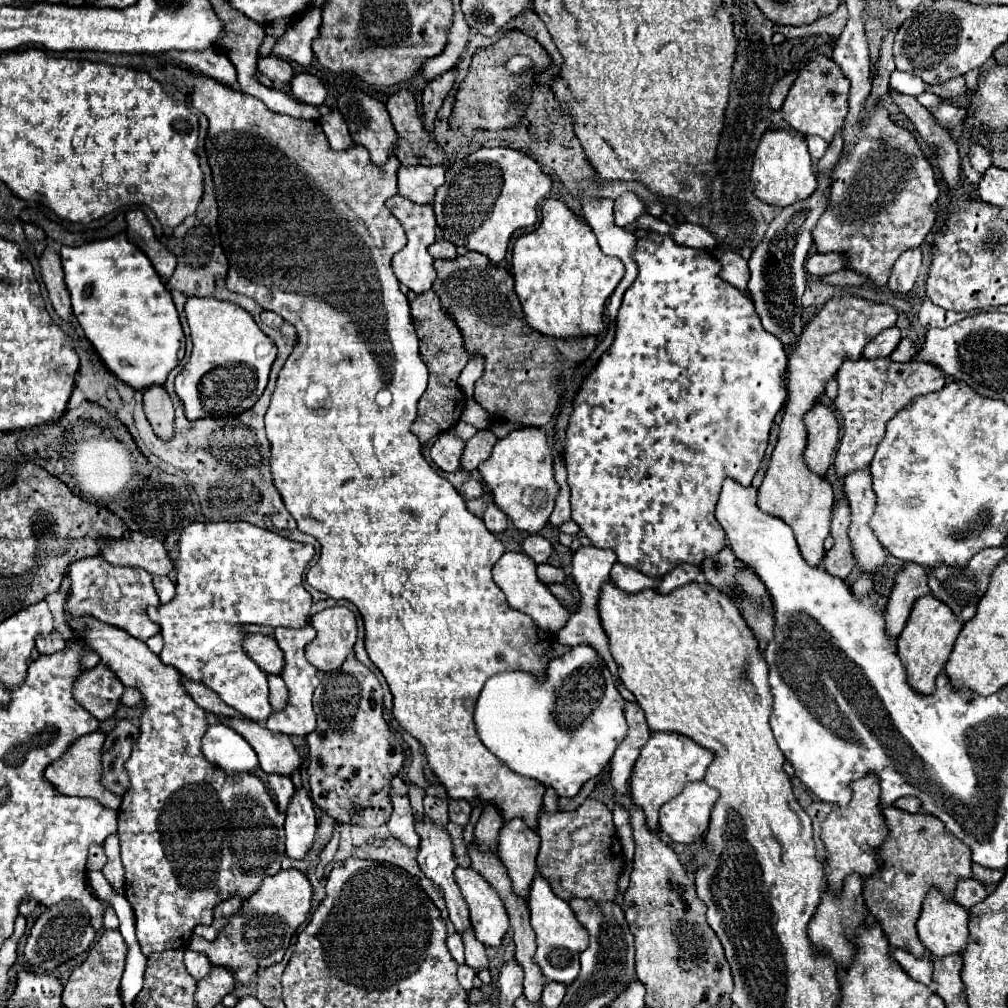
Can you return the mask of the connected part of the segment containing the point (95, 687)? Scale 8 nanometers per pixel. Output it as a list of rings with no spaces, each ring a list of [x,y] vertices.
[[[104,662],[82,672],[82,676],[74,682],[74,698],[98,720],[108,720],[114,716],[122,694],[124,684]]]

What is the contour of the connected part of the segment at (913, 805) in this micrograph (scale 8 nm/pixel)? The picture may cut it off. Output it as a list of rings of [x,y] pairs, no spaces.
[[[898,798],[896,802],[894,802],[894,806],[896,808],[900,808],[900,810],[906,810],[906,812],[910,812],[910,814],[914,814],[914,812],[920,812],[920,804],[918,804],[918,800],[914,800],[914,798]]]

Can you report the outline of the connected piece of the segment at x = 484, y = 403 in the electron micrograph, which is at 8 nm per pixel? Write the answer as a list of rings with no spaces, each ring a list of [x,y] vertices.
[[[466,252],[464,256],[458,256],[454,260],[434,260],[434,268],[438,278],[434,280],[432,290],[438,294],[442,310],[452,316],[456,326],[460,328],[464,348],[468,354],[480,354],[484,358],[484,374],[476,382],[474,398],[476,402],[490,412],[490,418],[500,422],[514,422],[524,426],[544,426],[548,424],[560,408],[562,400],[562,388],[560,378],[568,368],[574,368],[582,364],[596,348],[596,338],[586,336],[582,340],[548,340],[542,334],[536,334],[524,320],[522,308],[518,302],[518,296],[512,296],[514,282],[508,270],[492,266],[486,256],[478,252]]]

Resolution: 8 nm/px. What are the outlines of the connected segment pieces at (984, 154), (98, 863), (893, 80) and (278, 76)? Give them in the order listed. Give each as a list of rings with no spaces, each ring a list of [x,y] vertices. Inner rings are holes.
[[[978,144],[970,146],[968,158],[970,158],[972,168],[974,168],[976,172],[980,172],[980,174],[984,174],[984,172],[986,172],[986,170],[992,166],[992,160],[990,160],[988,150],[986,150],[986,148],[982,148],[982,146],[978,146]]]
[[[94,844],[94,846],[90,848],[90,852],[88,852],[88,864],[86,864],[86,868],[88,868],[88,870],[100,870],[104,864],[106,864],[104,848]]]
[[[894,70],[890,76],[890,86],[900,92],[900,94],[908,94],[908,96],[920,96],[926,90],[926,84],[922,80],[918,80],[918,76],[908,74],[908,72],[900,72]]]
[[[278,56],[258,58],[258,70],[260,70],[260,74],[268,76],[272,82],[290,82],[294,76],[292,66]]]

